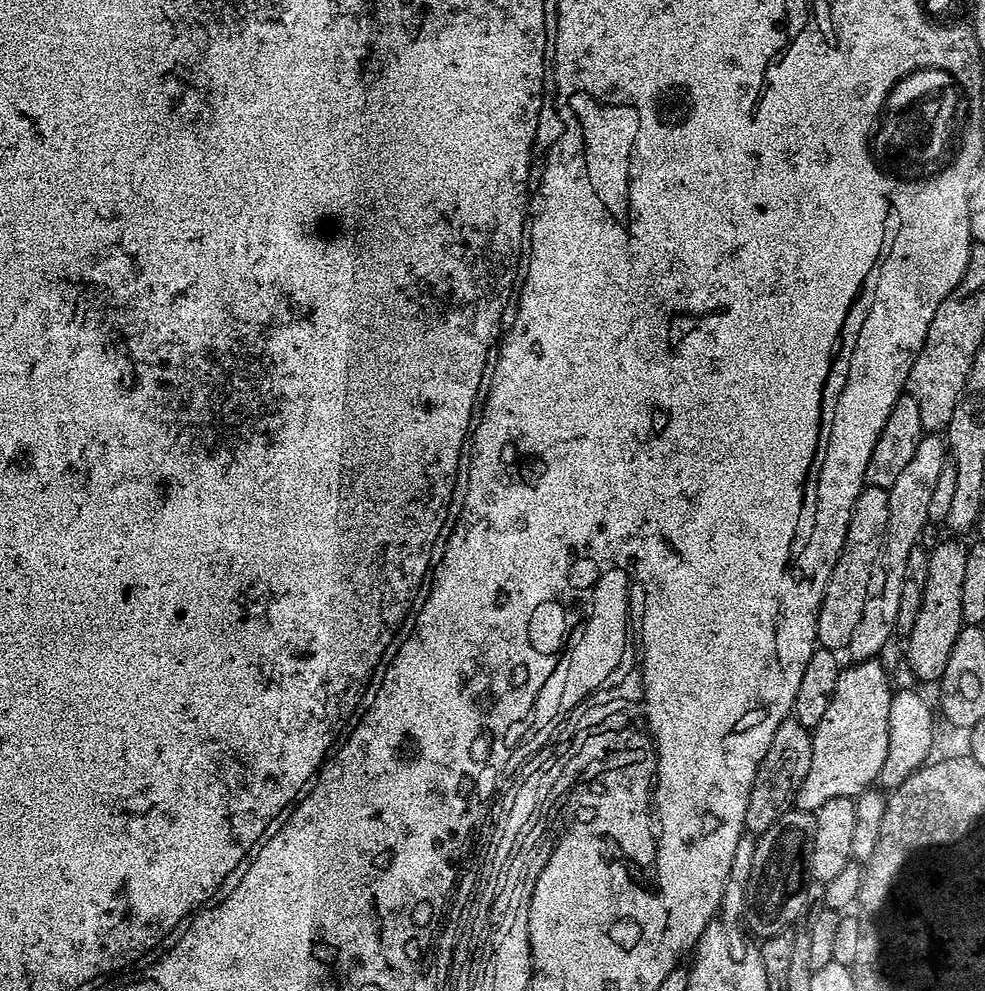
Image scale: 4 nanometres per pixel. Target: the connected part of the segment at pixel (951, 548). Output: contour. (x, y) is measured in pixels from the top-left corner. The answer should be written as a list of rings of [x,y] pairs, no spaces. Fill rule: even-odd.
[[[941,539],[940,543],[928,552],[928,573],[922,594],[922,606],[918,606],[914,630],[910,630],[906,638],[906,667],[917,681],[939,681],[940,675],[946,670],[946,662],[950,662],[950,650],[954,650],[954,642],[965,625],[962,618],[962,577],[966,571],[968,550],[963,543],[960,545],[956,540],[959,539]]]

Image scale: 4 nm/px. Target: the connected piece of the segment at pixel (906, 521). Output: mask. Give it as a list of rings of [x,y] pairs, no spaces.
[[[925,434],[918,442],[918,450],[914,450],[914,458],[902,469],[902,475],[894,481],[894,486],[888,489],[888,501],[890,502],[890,522],[886,522],[886,534],[882,542],[882,550],[878,550],[878,558],[874,558],[874,570],[870,570],[870,586],[866,586],[866,606],[862,606],[862,619],[854,629],[850,638],[846,655],[849,661],[859,662],[879,657],[880,651],[888,644],[888,639],[896,632],[898,622],[898,606],[902,602],[902,582],[906,582],[906,558],[910,558],[910,550],[918,547],[920,531],[929,524],[928,507],[930,498],[934,494],[934,486],[938,483],[938,474],[946,466],[946,444],[939,435]]]

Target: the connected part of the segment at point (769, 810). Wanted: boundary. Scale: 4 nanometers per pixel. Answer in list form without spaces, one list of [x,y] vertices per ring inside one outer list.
[[[794,718],[783,720],[774,730],[774,738],[770,742],[770,750],[766,750],[766,758],[758,766],[754,774],[754,786],[750,786],[750,798],[746,806],[745,829],[749,833],[759,834],[770,830],[782,814],[793,807],[796,792],[802,786],[802,778],[810,770],[810,754],[812,753],[812,734],[801,726]]]

